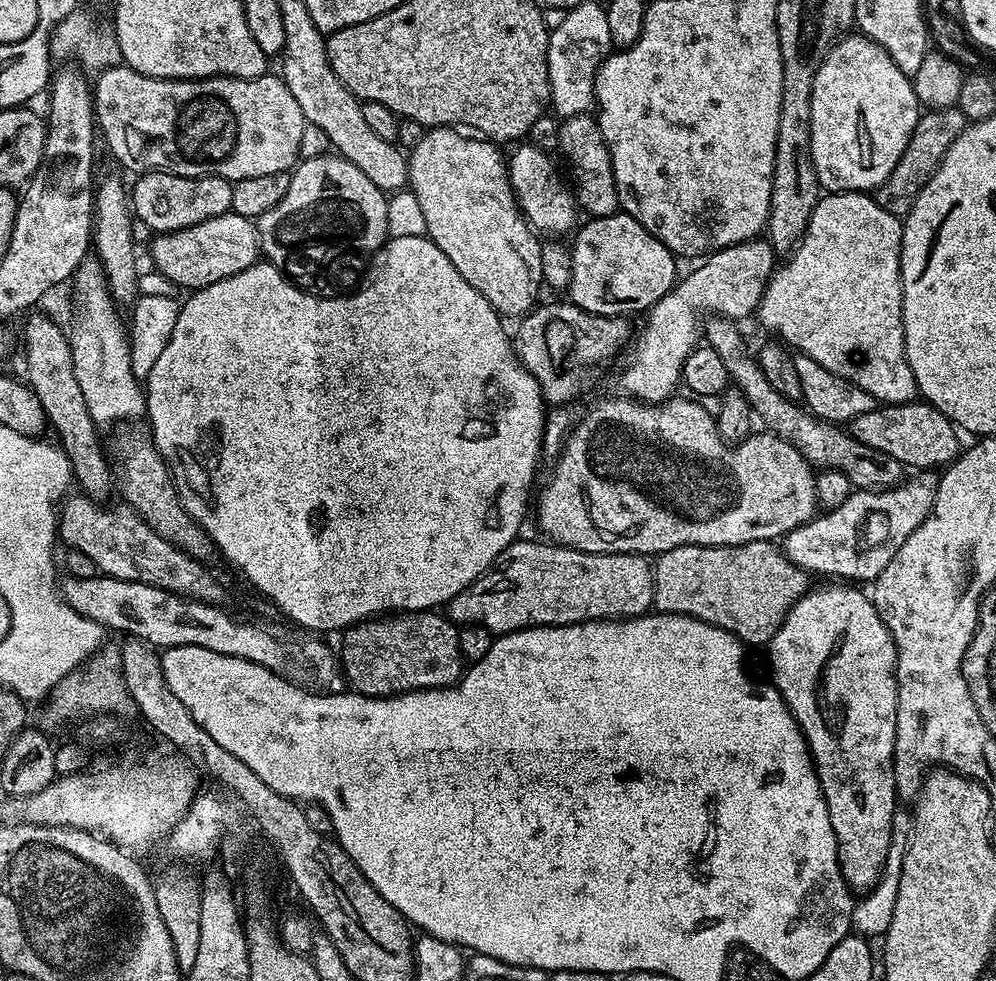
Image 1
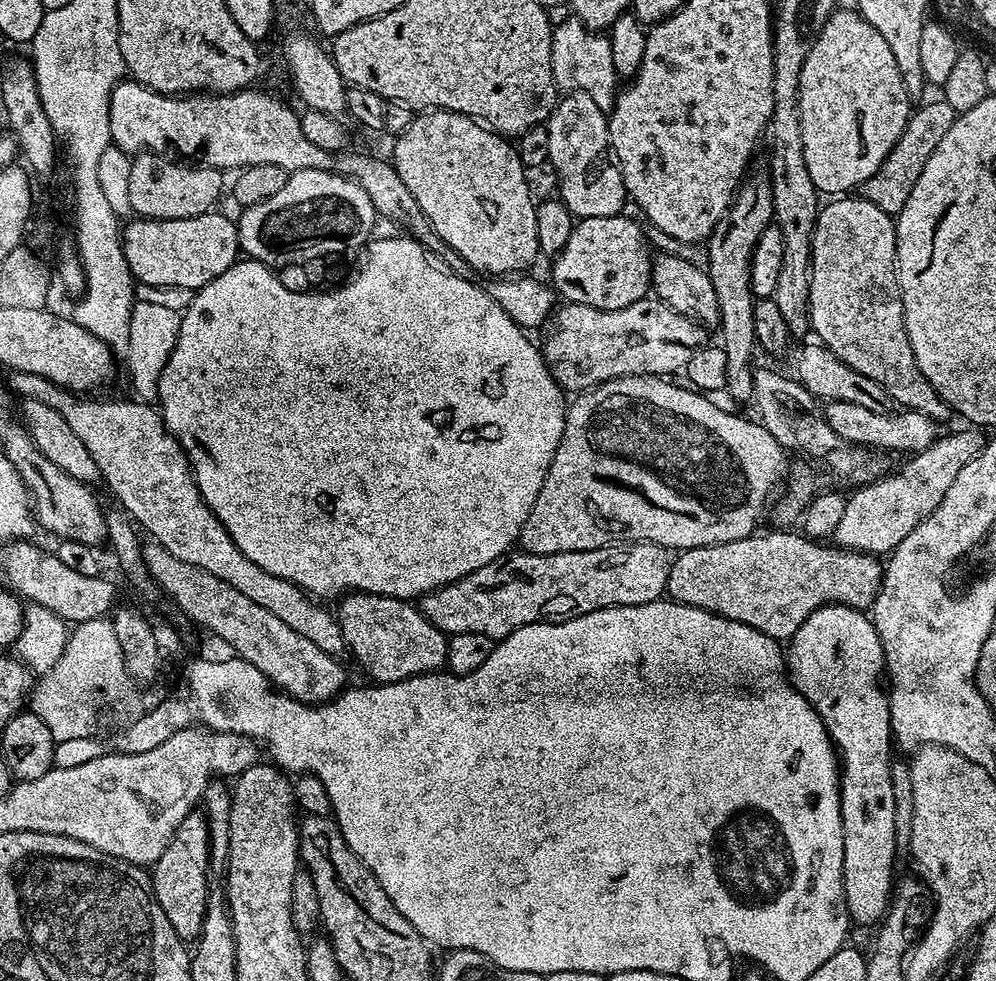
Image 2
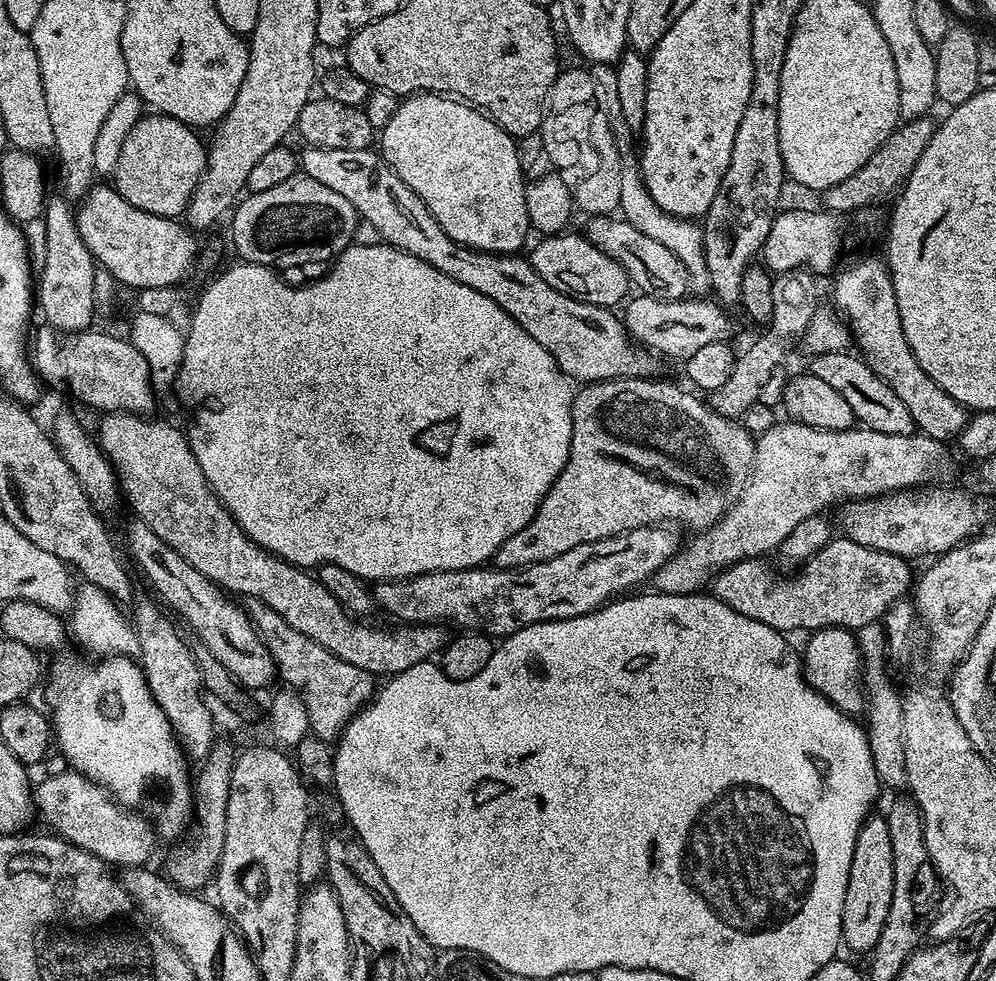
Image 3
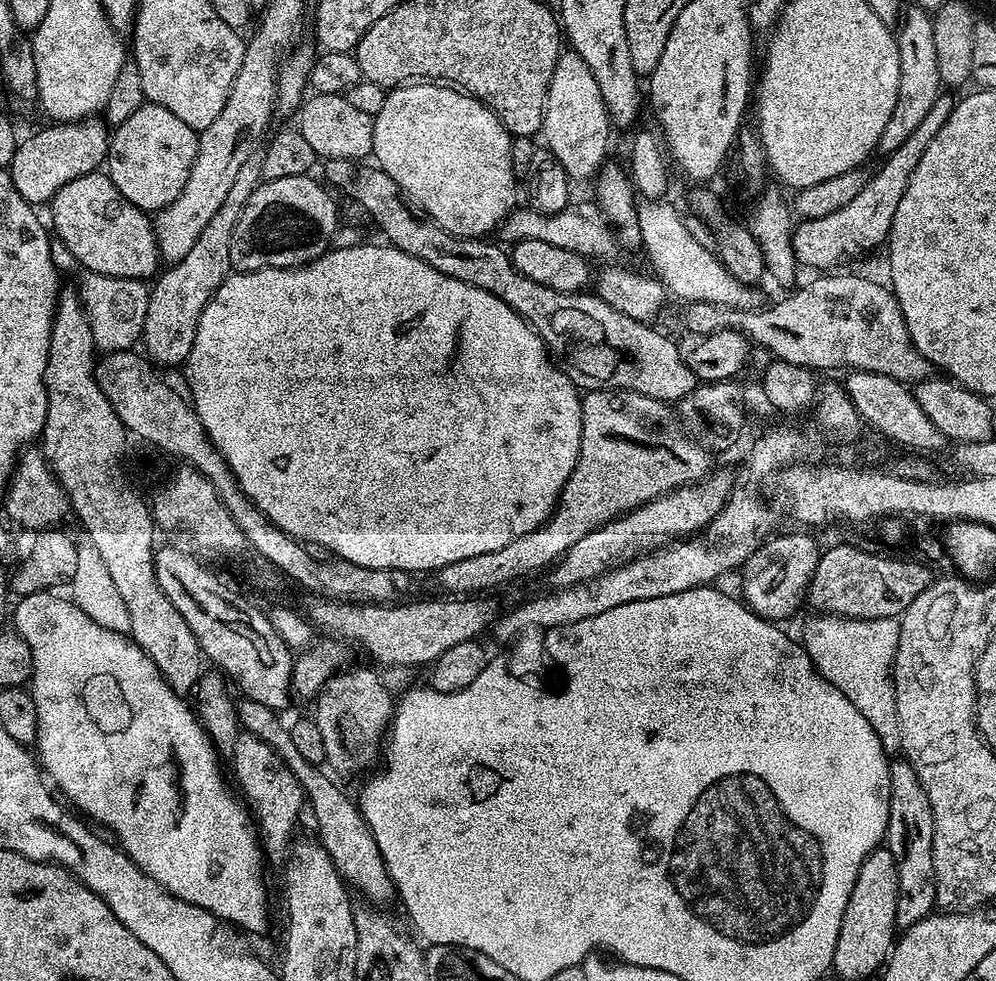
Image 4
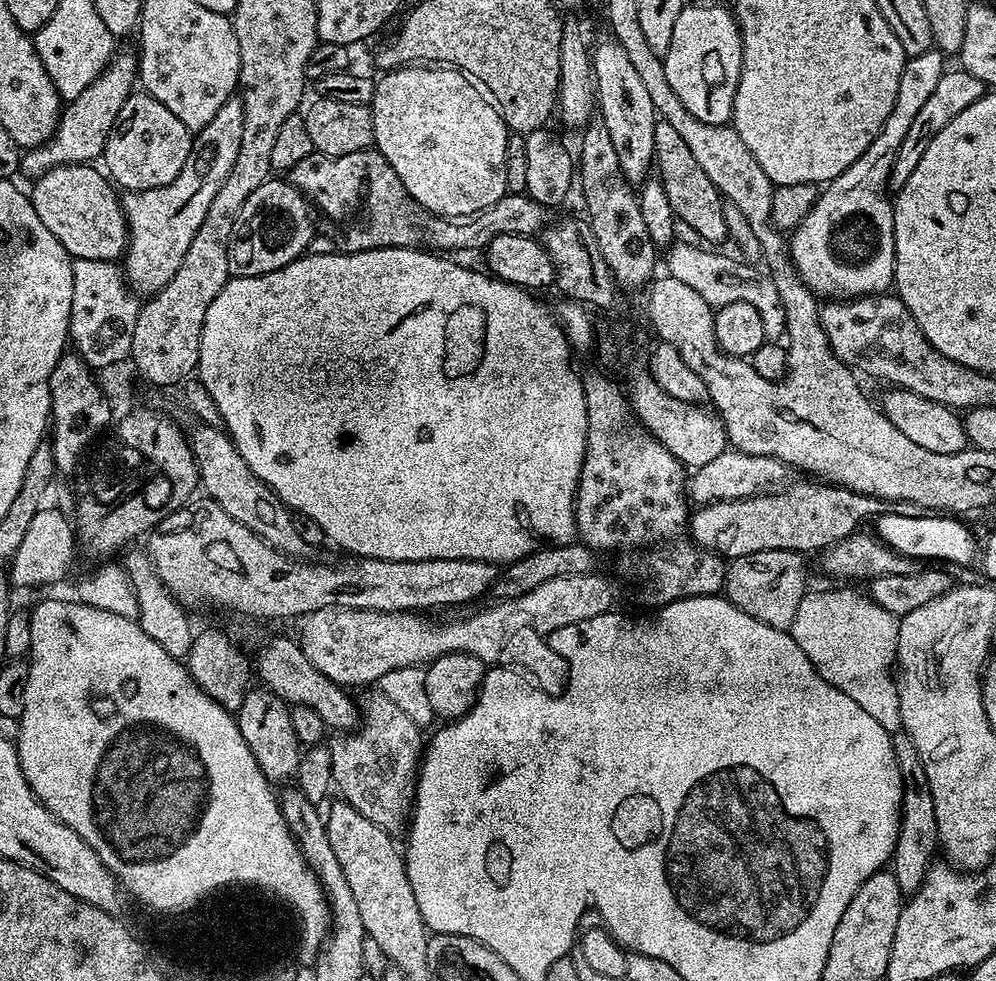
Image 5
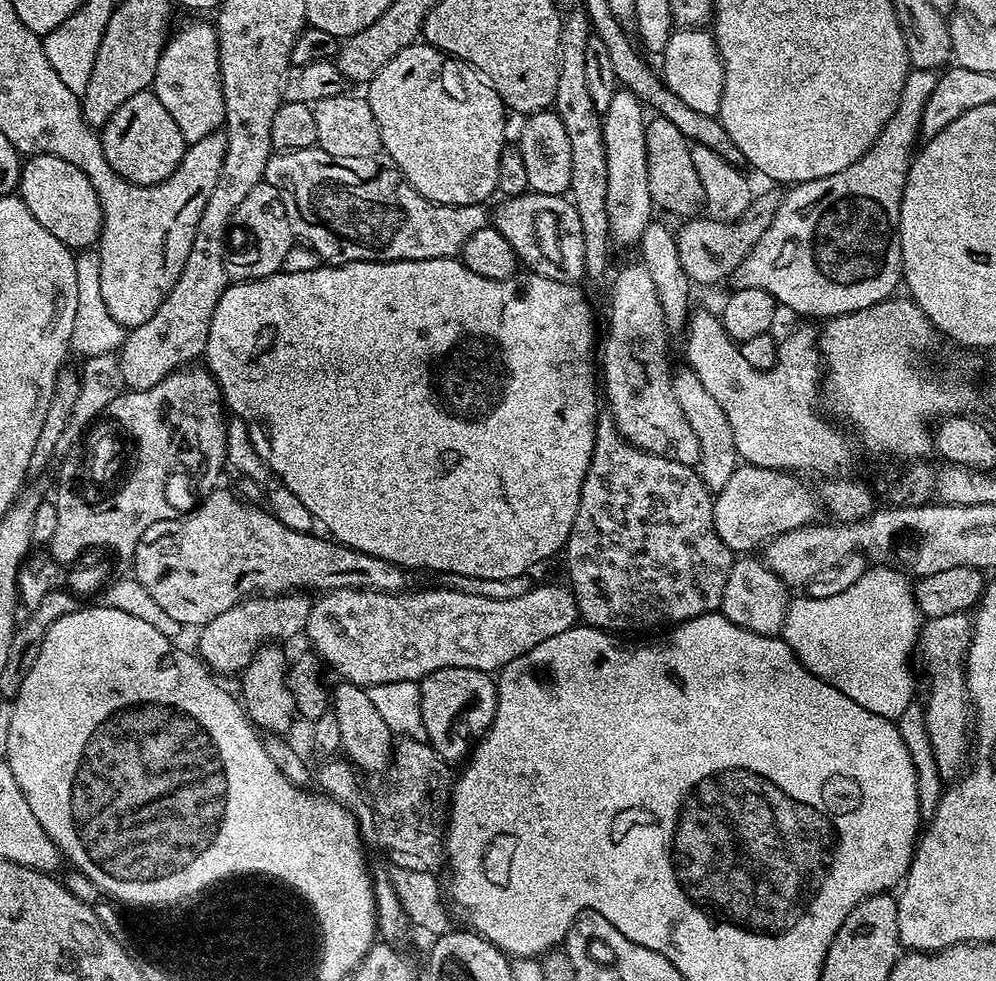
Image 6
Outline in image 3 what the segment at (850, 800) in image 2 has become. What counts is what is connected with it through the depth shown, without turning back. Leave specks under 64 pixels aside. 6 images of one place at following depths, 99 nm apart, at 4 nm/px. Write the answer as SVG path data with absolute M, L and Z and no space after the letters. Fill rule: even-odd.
M817 628L811 633L808 645L802 648L802 667L808 685L818 690L834 706L849 714L863 713L866 708L866 692L862 687L862 653L859 639L847 628ZM869 815L860 828L858 842L854 842L854 862L850 862L850 874L846 882L846 902L842 902L842 944L845 949L853 948L856 952L871 953L872 947L878 942L878 934L882 934L882 926L886 926L886 914L890 914L890 902L894 894L894 850L890 850L890 826L883 815Z

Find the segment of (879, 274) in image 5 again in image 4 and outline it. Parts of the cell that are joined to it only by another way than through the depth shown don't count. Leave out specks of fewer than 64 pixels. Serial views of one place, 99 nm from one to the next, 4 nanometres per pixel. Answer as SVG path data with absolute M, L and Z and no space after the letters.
M915 6L905 7L902 12L902 23L895 33L898 46L898 102L894 102L894 114L890 114L890 122L886 122L886 130L882 130L879 151L887 154L898 150L910 133L926 118L930 106L942 95L942 85L938 74L938 61L934 50L933 17Z

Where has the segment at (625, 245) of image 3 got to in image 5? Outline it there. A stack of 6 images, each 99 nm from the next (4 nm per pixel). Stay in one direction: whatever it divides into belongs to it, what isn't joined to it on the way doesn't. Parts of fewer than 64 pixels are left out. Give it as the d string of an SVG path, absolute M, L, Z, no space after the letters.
M313 150L292 168L290 180L317 213L320 211L334 227L340 228L339 243L350 252L421 246L440 254L454 254L463 248L483 250L498 234L536 236L543 233L550 220L549 209L518 193L507 193L498 198L494 206L486 206L486 210L459 222L436 216L410 198L406 186L402 186L398 174L394 174L394 166L375 150L334 157Z

